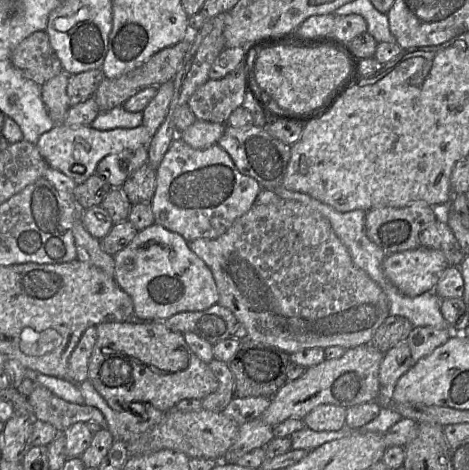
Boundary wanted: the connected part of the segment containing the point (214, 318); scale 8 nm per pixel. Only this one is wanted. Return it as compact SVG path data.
M215 304L203 311L180 312L164 321L172 331L193 332L211 345L225 340L244 340L247 330L235 315L220 304Z

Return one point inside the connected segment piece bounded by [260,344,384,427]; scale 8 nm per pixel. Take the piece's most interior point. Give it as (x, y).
(352, 379)

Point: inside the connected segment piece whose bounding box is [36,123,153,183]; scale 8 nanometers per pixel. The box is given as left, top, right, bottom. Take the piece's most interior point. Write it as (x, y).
(75, 151)

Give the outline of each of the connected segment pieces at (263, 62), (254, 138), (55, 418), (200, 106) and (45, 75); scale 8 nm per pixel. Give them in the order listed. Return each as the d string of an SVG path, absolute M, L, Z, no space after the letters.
M276 46L262 50L256 62L255 81L274 102L291 114L303 115L320 107L336 90L349 82L354 65L333 47L294 48Z
M226 125L225 132L217 144L230 155L242 174L254 178L263 189L273 190L282 185L291 156L291 146L272 137L266 127L253 125L235 128Z
M36 384L28 401L33 408L34 418L51 424L59 433L78 422L94 421L101 428L107 426L106 419L98 408L65 401L40 384Z
M245 61L219 80L209 79L189 98L188 106L198 120L226 124L231 113L243 106L250 64Z
M45 31L25 38L11 54L12 64L27 79L43 85L64 71Z

